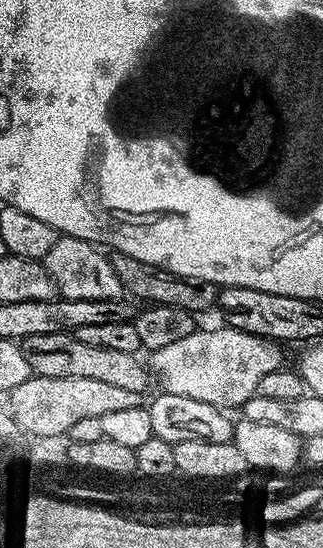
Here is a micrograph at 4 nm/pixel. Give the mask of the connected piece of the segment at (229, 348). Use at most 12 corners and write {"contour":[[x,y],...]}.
{"contour":[[197,328],[151,354],[163,392],[225,411],[285,364],[281,346]]}

